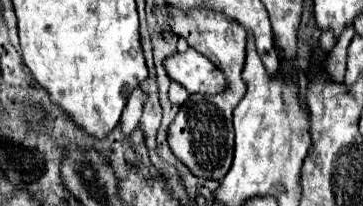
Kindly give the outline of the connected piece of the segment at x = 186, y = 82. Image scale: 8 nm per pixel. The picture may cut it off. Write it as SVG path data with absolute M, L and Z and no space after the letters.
M195 49L185 53L169 55L165 61L165 71L171 81L183 85L189 93L221 93L225 91L223 73Z

